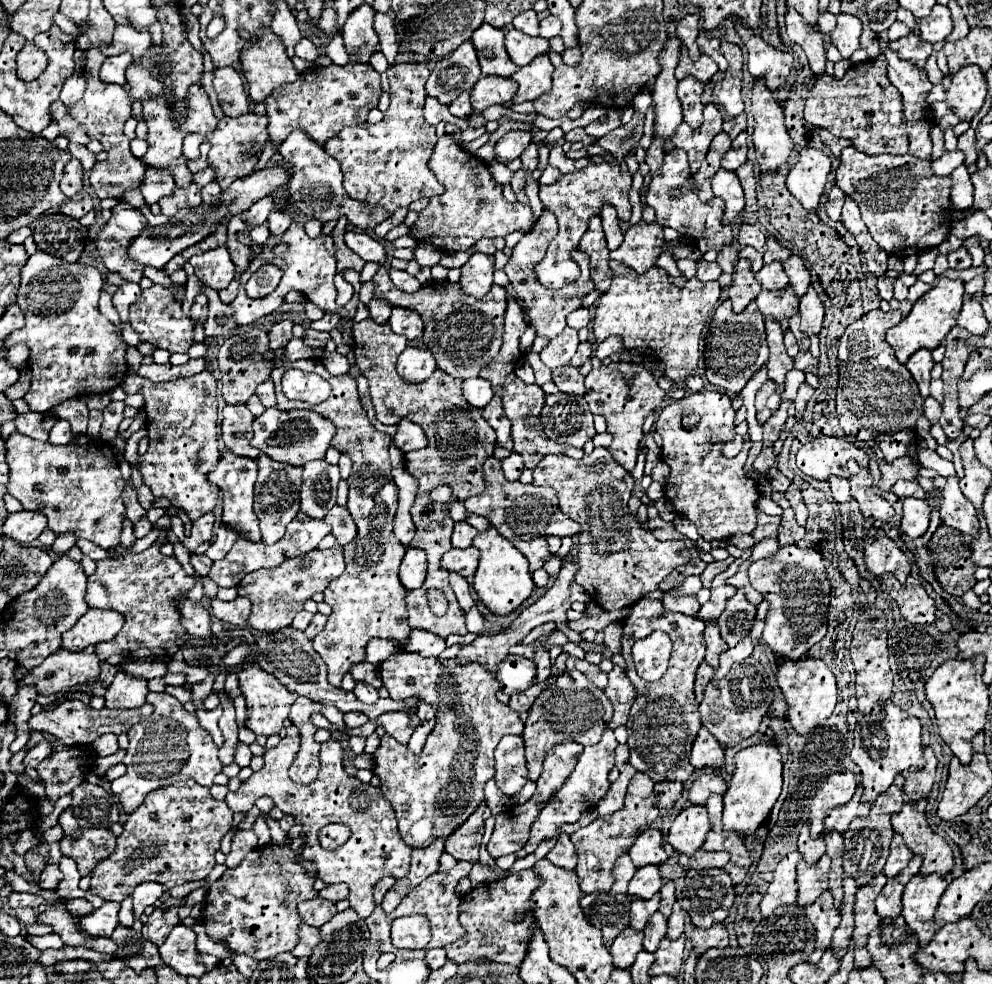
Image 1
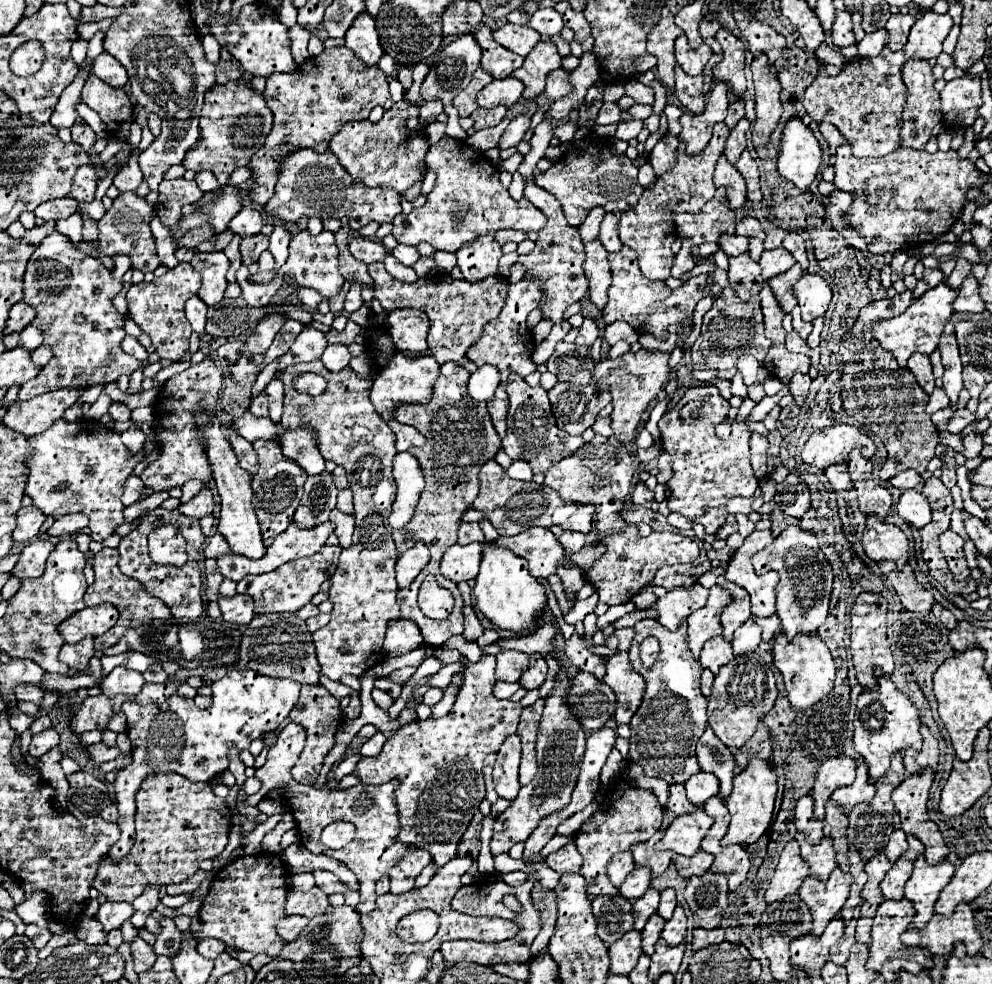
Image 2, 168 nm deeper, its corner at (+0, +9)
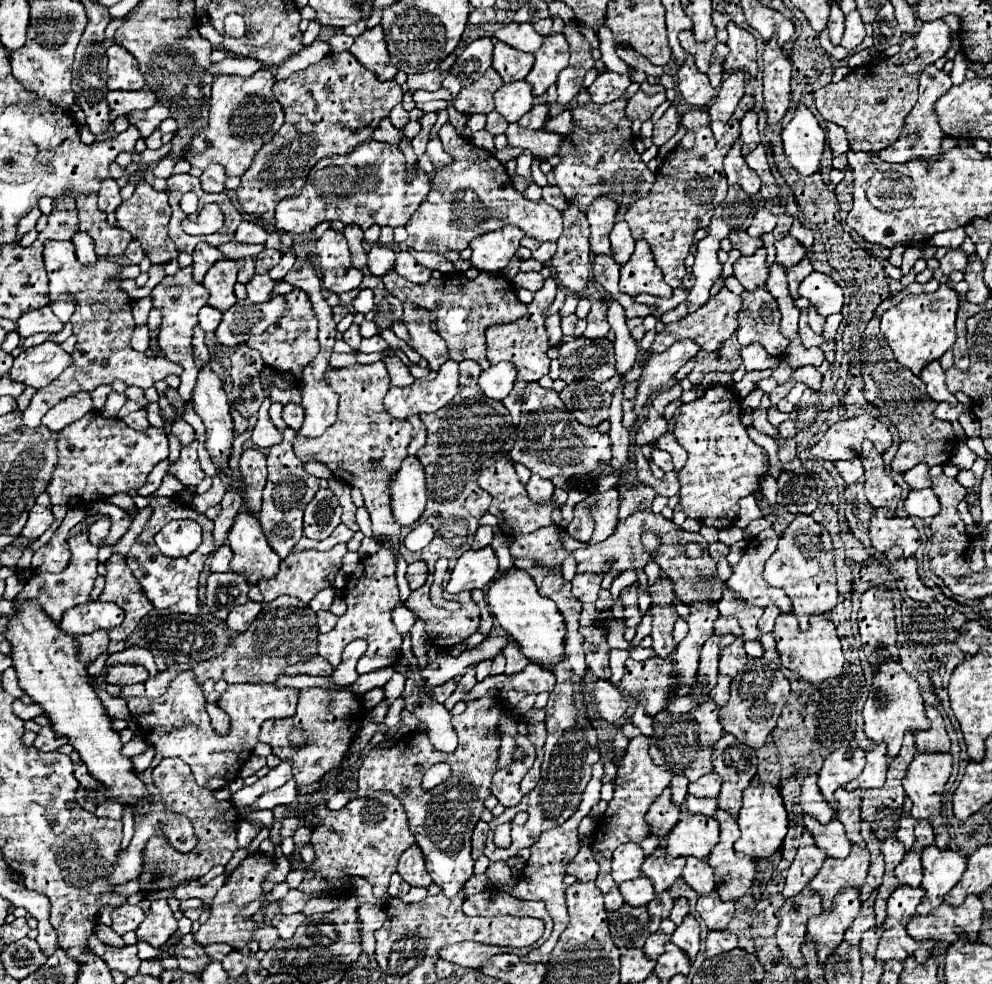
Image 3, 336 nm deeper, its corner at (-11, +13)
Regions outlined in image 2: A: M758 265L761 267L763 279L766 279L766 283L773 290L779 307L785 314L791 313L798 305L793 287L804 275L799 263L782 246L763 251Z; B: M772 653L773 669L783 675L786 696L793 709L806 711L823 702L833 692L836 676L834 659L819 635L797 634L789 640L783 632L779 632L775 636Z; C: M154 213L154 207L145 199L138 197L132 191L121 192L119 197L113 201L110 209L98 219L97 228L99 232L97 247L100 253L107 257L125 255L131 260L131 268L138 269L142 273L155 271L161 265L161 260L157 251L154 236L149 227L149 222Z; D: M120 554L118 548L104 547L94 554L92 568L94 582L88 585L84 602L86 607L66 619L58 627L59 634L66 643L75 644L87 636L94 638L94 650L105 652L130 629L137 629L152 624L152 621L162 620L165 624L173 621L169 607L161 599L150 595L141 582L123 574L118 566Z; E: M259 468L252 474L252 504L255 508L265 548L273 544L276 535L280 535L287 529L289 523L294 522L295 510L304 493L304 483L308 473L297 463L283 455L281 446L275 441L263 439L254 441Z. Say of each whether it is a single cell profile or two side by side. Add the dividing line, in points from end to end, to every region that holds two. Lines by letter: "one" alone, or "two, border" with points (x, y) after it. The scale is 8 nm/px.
A: two, border (796, 262), (788, 269), (766, 280)
B: one
C: one
D: two, border (86, 606), (110, 602), (118, 611), (118, 618), (114, 624), (105, 632), (93, 637)
E: one

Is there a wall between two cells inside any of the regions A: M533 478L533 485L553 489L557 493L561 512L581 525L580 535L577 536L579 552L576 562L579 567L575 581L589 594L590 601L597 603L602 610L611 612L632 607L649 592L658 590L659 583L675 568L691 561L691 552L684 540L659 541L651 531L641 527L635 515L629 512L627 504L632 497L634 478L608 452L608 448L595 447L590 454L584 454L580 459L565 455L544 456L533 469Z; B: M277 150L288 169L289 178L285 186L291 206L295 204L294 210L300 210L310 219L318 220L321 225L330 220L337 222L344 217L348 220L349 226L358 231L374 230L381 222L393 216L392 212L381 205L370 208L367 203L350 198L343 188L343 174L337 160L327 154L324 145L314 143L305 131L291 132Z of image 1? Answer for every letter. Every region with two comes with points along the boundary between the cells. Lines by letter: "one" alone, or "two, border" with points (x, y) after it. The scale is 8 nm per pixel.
A: one
B: one

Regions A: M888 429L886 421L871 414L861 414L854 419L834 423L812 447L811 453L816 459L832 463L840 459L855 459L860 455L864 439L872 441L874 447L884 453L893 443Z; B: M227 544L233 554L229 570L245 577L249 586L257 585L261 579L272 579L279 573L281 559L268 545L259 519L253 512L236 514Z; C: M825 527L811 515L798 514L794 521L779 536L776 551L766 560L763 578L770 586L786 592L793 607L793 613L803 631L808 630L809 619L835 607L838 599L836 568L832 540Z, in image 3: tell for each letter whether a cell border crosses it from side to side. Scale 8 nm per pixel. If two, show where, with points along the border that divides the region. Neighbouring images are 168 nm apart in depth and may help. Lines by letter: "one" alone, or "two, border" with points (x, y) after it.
A: one
B: one
C: one

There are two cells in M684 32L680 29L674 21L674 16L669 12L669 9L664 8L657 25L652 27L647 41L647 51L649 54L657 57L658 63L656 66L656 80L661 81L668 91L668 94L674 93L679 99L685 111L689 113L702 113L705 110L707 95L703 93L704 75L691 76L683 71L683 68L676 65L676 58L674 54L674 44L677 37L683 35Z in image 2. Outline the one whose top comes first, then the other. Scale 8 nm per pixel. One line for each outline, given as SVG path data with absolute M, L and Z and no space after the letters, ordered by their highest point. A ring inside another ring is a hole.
M664 8L657 25L652 27L648 36L647 51L658 60L656 80L661 81L668 94L674 93L674 67L676 67L674 44L677 37L683 34L683 30L675 23L672 13Z
M679 65L674 67L674 95L685 111L702 113L705 110L707 95L703 93L704 75L691 76Z

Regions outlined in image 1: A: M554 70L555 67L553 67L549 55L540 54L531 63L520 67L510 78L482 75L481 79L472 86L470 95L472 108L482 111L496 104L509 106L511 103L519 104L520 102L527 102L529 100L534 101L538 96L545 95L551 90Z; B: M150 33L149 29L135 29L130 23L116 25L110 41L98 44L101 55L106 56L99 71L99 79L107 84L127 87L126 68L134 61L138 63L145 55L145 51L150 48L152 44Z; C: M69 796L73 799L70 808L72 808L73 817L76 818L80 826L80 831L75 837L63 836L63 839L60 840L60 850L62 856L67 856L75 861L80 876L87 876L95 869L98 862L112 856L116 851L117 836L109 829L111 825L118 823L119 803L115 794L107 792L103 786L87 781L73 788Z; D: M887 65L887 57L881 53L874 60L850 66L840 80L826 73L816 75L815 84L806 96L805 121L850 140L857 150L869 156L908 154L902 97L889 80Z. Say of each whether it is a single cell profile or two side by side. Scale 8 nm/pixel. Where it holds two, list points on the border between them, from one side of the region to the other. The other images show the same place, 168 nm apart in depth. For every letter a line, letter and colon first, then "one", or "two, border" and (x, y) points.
A: two, border (511, 77), (517, 84), (517, 89), (511, 99), (512, 102)
B: two, border (106, 57), (127, 51), (133, 61)
C: two, border (80, 829), (89, 827), (106, 827), (108, 829)
D: one

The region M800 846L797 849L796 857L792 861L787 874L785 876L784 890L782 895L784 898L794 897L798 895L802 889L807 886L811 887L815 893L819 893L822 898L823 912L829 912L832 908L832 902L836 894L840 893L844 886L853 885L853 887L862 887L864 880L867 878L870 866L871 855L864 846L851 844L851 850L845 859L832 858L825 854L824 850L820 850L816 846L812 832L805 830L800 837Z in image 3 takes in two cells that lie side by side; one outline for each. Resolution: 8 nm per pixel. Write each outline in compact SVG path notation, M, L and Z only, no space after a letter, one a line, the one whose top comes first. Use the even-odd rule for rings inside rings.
M805 830L800 837L800 846L797 849L796 857L792 861L785 876L784 898L798 895L802 889L809 886L810 880L818 874L820 867L827 858L824 850L816 846L812 832Z
M851 844L845 859L827 856L820 871L810 880L809 887L822 898L823 912L829 912L836 894L844 886L862 887L870 866L870 852L864 846Z

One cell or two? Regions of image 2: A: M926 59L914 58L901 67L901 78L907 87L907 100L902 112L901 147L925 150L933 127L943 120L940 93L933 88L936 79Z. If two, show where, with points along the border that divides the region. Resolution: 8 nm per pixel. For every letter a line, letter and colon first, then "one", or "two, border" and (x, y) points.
A: one

